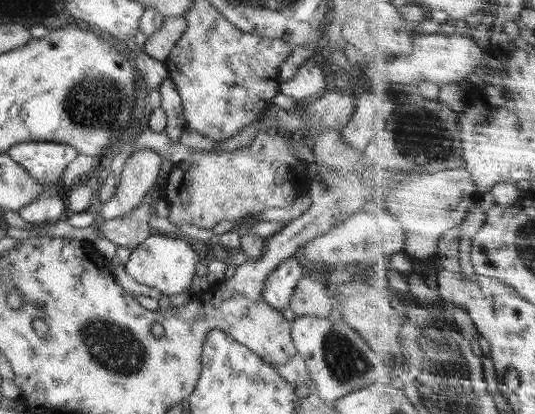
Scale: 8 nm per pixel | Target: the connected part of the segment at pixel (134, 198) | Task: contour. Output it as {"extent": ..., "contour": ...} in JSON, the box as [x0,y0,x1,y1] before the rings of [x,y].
{"extent":[99,148,162,219],"contour":[[[151,148],[136,149],[124,161],[115,193],[99,206],[100,219],[116,219],[140,207],[148,192],[156,192],[160,165],[162,156],[156,151]]]}

